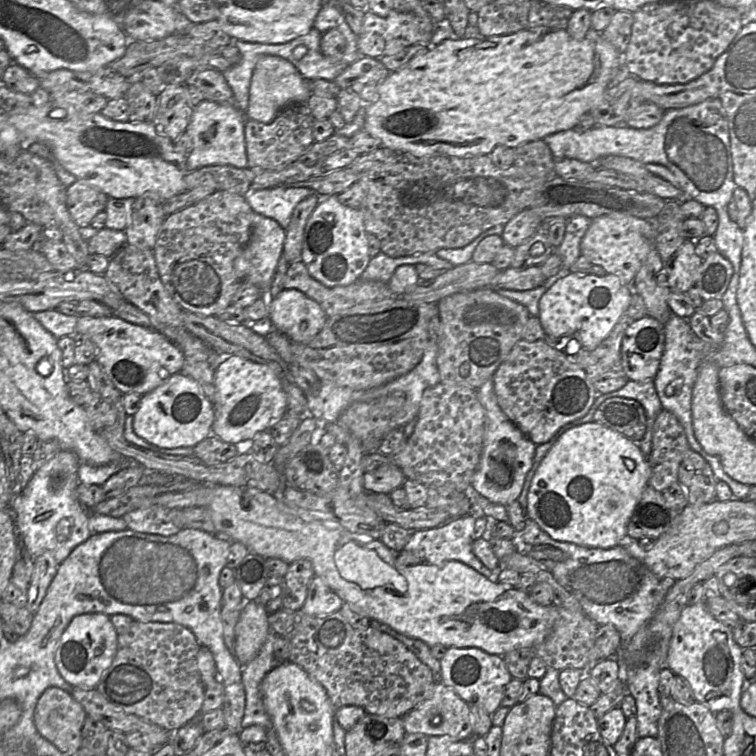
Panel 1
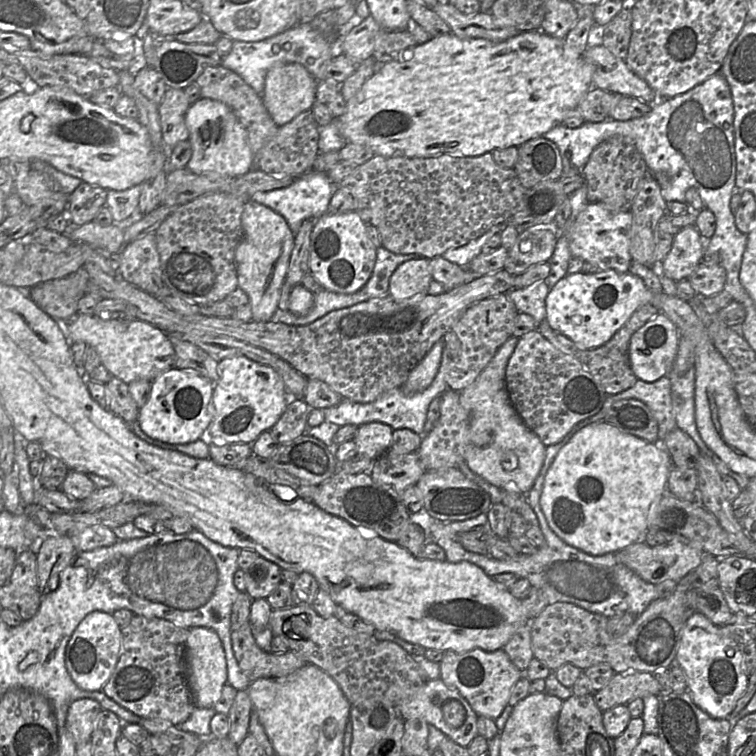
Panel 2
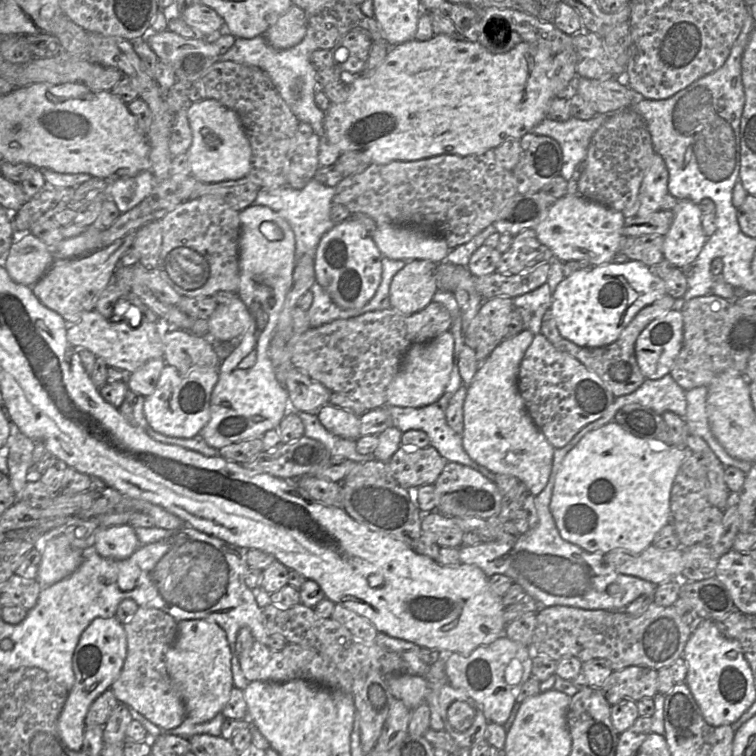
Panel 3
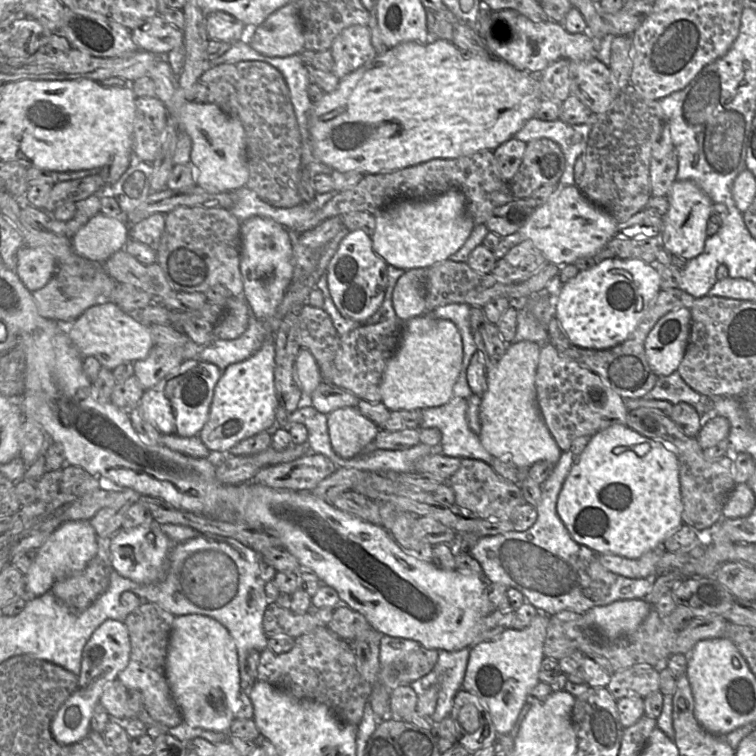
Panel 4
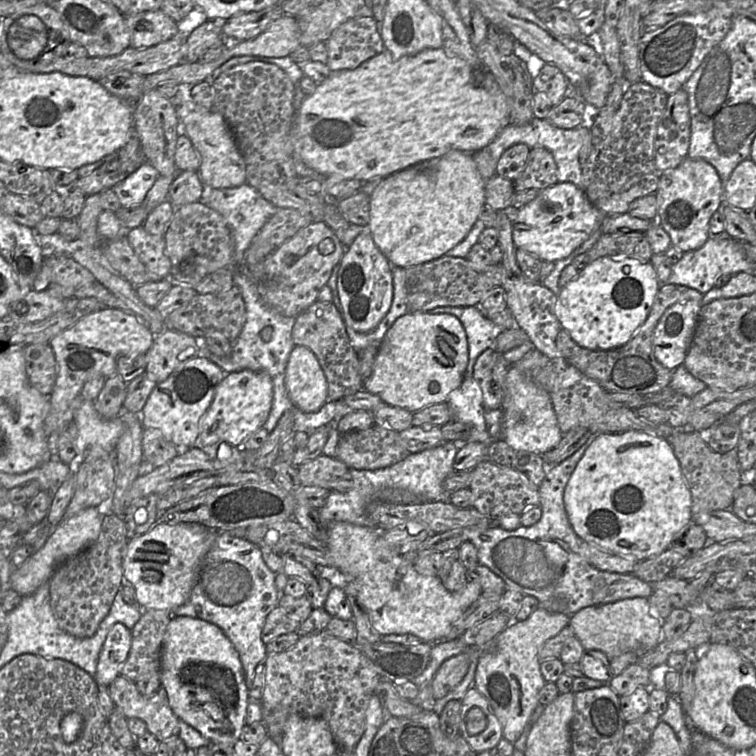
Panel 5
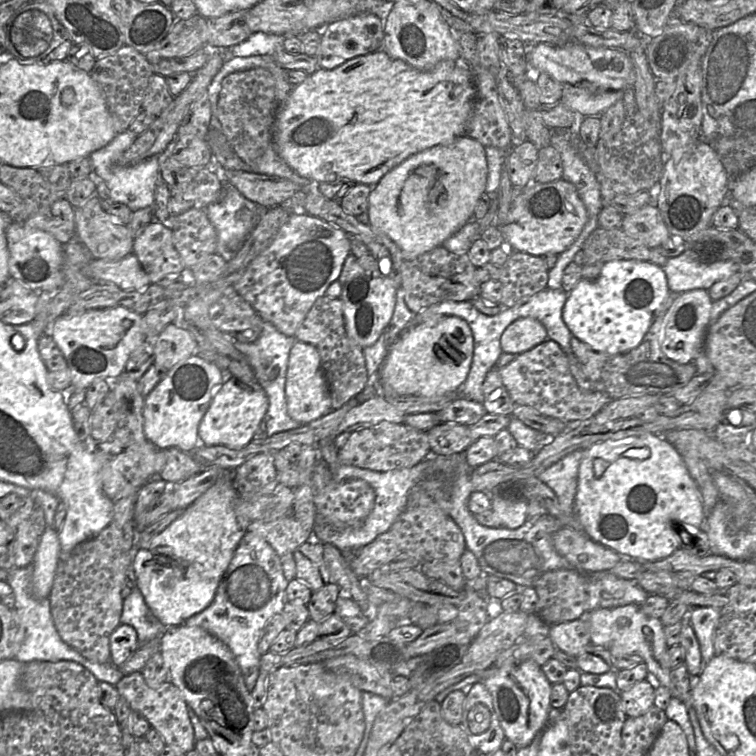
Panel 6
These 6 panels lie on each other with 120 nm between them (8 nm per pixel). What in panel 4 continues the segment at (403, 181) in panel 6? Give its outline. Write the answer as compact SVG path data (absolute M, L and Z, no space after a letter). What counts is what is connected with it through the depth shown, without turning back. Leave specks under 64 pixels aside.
M457 189L427 199L398 198L375 214L373 248L388 265L403 270L429 268L456 253L473 231L475 224L467 212L464 194Z

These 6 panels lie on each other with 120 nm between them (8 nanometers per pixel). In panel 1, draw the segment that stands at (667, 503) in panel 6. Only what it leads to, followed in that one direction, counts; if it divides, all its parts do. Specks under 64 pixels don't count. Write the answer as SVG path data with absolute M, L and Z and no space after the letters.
M597 422L562 433L539 464L527 495L526 515L551 538L584 547L608 549L627 539L628 522L648 486L651 467L634 441Z

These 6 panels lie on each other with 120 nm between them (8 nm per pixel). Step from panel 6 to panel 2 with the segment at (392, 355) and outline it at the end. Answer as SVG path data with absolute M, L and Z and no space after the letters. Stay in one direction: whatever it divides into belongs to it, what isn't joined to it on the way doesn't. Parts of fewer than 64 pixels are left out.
M441 339L434 343L426 356L411 370L401 386L406 395L421 392L430 386L439 370L443 348Z

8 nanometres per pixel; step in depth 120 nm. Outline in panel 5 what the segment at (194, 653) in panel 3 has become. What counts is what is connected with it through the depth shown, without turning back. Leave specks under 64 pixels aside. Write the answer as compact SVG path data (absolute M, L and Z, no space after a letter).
M172 616L161 653L160 681L174 714L211 743L229 746L241 739L249 691L237 650L215 624L189 616Z

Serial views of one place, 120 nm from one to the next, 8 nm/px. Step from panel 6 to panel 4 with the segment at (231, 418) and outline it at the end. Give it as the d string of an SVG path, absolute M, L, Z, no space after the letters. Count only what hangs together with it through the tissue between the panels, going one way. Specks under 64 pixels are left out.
M273 338L266 340L249 358L230 364L222 371L215 385L208 420L199 432L199 437L210 451L229 453L230 448L241 440L268 431L276 419L278 398L275 386L275 347Z

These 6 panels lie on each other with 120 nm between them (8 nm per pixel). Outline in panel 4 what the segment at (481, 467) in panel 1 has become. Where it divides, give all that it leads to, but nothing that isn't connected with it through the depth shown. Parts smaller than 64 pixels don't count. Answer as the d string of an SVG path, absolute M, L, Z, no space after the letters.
M521 341L509 343L505 354L492 368L486 371L487 388L481 396L479 420L479 440L492 456L504 462L512 462L516 467L530 467L540 460L557 464L562 451L547 428L539 409L535 375L539 362L540 346L535 342Z

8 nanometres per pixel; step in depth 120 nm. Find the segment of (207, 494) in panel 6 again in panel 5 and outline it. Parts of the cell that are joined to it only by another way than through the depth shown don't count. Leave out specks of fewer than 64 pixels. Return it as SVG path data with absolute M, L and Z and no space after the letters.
M156 522L146 533L128 540L123 576L133 585L141 608L172 612L188 601L196 568L210 550L214 533L199 523Z

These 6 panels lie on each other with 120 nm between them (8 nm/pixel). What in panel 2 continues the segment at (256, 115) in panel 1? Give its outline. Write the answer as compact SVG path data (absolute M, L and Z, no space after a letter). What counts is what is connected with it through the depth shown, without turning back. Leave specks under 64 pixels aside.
M277 63L265 78L263 103L280 127L300 113L312 109L318 81L300 63Z

